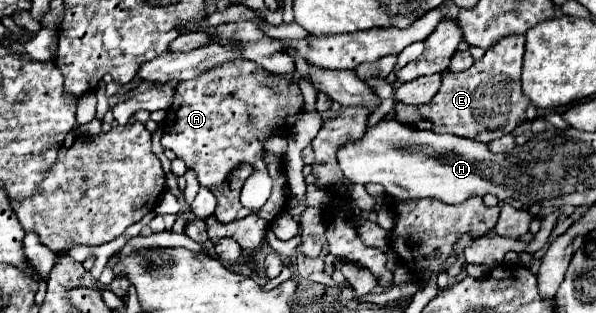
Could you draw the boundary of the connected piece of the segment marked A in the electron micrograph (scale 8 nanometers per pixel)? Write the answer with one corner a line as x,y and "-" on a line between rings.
236,59
226,61
212,71
190,79
180,81
174,93
174,103
168,109
166,121
164,121
164,135
162,135
162,147
170,149
180,157
186,167
196,171
196,177
202,187
216,187
222,181
226,181
226,175
234,171
234,167
248,163
248,165
262,165
264,163
264,143
268,137
288,137
290,129
294,129
296,121
302,117
302,105
304,97
300,93
298,83
290,83
278,75
272,75
264,67
258,67
256,63
250,63
248,59

